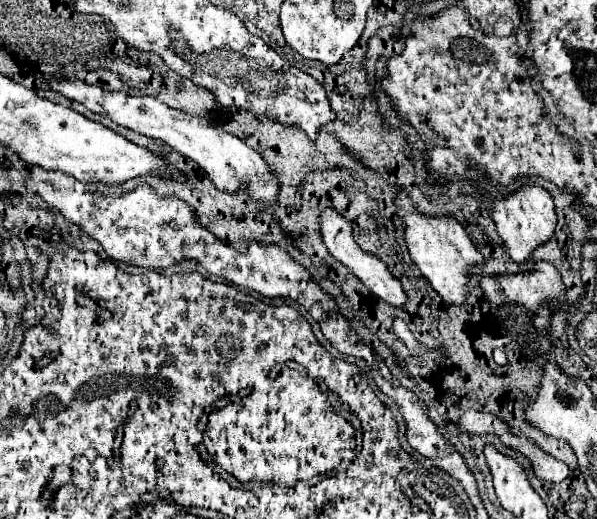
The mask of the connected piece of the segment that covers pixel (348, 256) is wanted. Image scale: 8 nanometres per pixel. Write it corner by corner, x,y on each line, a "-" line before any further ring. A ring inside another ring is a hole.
328,209
328,211
324,211
322,217
320,217
320,225
322,225
322,241
324,241
324,245
328,247
330,255
332,255
334,259
338,259
340,263
344,263
344,265
366,285
366,289
368,289
372,295
384,299
386,303
390,303
390,305
394,305
394,307
402,307
402,305
406,303
406,293
402,291
400,281
394,279
394,275
392,275
390,269
386,267
386,263
382,263
376,255
366,253
366,251
362,251
362,249
356,245
356,241
354,241
354,237
352,237
352,229
350,229
348,221
344,221
344,217
338,217
336,211

